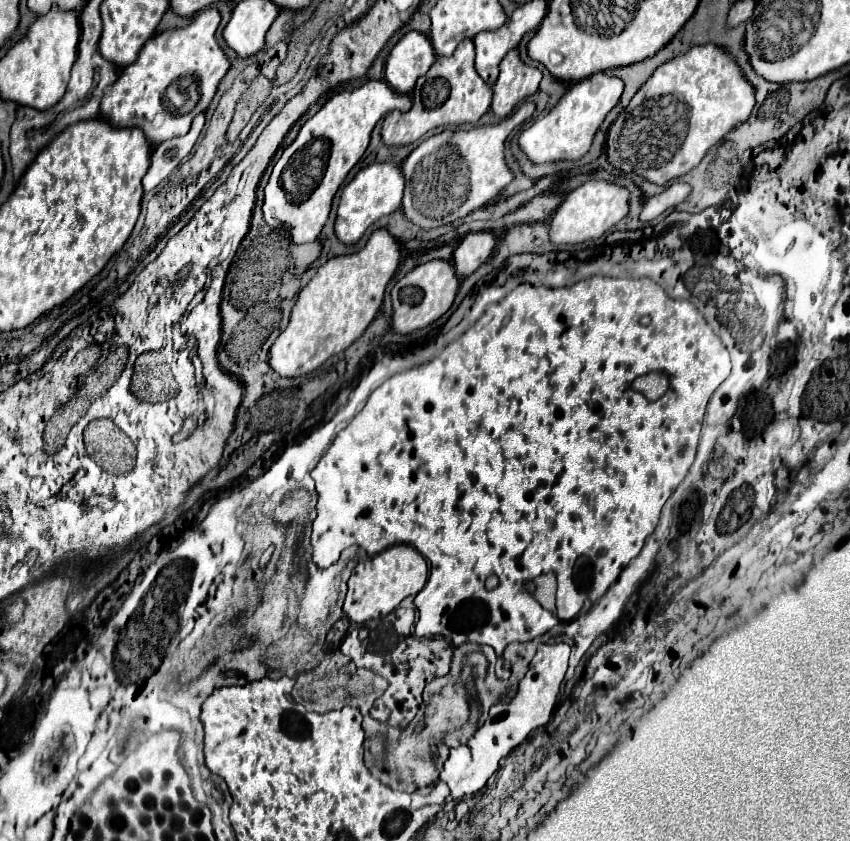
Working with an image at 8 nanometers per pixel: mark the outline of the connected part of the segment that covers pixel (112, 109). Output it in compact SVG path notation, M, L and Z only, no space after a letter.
M205 8L191 20L189 26L151 36L151 40L147 40L147 44L143 44L137 60L121 72L121 76L117 78L115 84L111 84L111 88L107 88L107 92L101 100L103 120L107 120L113 126L139 126L153 146L161 144L173 136L185 134L191 126L191 120L197 114L205 112L205 108L211 104L217 84L229 70L229 60L215 40L215 30L219 26L219 20L221 20L221 16L219 16L217 8Z

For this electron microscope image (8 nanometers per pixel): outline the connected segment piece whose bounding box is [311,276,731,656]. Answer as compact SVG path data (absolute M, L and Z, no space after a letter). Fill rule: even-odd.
M593 276L577 282L571 288L537 288L533 284L519 284L513 292L509 292L503 300L493 302L485 314L455 342L451 342L437 358L433 358L427 366L417 366L407 372L399 372L381 384L383 392L403 392L403 396L415 396L415 400L427 400L427 396L435 396L439 404L443 404L443 420L435 424L435 428L423 428L419 432L419 440L415 440L415 448L411 452L395 452L395 448L387 448L387 444L375 444L375 440L367 440L363 432L359 432L359 424L355 418L347 428L343 428L327 452L321 456L319 464L311 470L315 480L315 490L319 492L317 502L317 518L313 522L311 546L313 546L313 562L319 568L327 568L339 560L339 554L347 546L363 546L369 556L379 554L381 550L393 544L411 544L415 546L431 566L427 588L423 588L415 596L415 604L419 610L419 620L415 624L415 634L423 636L443 636L451 644L459 646L467 640L489 644L501 656L505 646L511 642L527 642L533 640L553 626L561 622L571 622L577 616L585 614L603 594L605 590L619 578L621 570L641 552L647 536L655 530L659 514L667 498L687 476L697 444L701 422L705 414L705 406L709 402L715 388L729 376L731 360L729 352L723 346L721 338L713 332L707 320L697 312L697 308L687 300L673 300L667 292L655 284L651 278L609 278L609 276ZM641 318L651 318L647 326L641 324ZM651 370L663 370L669 374L669 390L655 402L647 400L641 392L631 388L631 382L637 376L643 376ZM485 430L511 430L511 444L503 436L503 440L495 438ZM481 486L487 492L495 492L495 498L487 500L481 492ZM543 572L555 572L557 576L557 608L555 612L545 610L533 596L533 580ZM495 574L499 578L499 586L493 590L485 588L485 580Z

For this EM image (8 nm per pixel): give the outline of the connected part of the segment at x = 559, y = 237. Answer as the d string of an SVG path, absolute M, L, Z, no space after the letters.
M589 180L579 188L571 190L559 204L559 208L553 212L549 222L549 240L553 244L581 244L585 240L599 238L611 226L615 226L627 212L629 212L627 188L605 180Z

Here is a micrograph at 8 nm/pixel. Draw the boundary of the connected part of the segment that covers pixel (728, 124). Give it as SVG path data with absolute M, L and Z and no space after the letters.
M713 44L693 46L683 56L675 56L667 64L655 70L655 76L643 84L643 88L633 96L627 108L621 110L617 120L611 124L605 140L605 154L609 164L623 172L635 172L653 184L667 184L671 178L687 174L695 168L707 154L709 144L721 140L737 124L745 122L755 106L755 88L747 84L741 68L731 60L731 56Z

